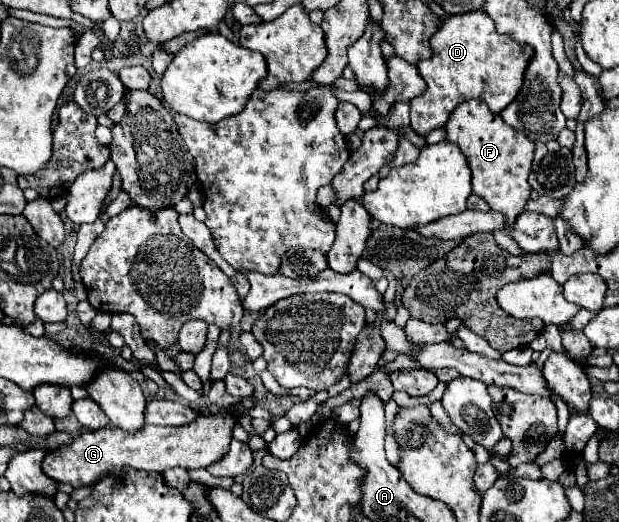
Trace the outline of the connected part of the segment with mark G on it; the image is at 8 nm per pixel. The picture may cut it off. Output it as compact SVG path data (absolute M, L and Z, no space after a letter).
M216 412L208 418L200 414L192 424L180 428L168 426L146 426L142 434L126 434L118 428L102 428L98 432L84 432L74 438L70 444L64 444L50 454L46 454L42 462L42 472L56 480L72 484L74 488L94 486L106 474L120 472L122 466L132 466L144 472L164 472L166 468L208 468L212 462L222 458L232 440L232 426L238 422L236 414Z

